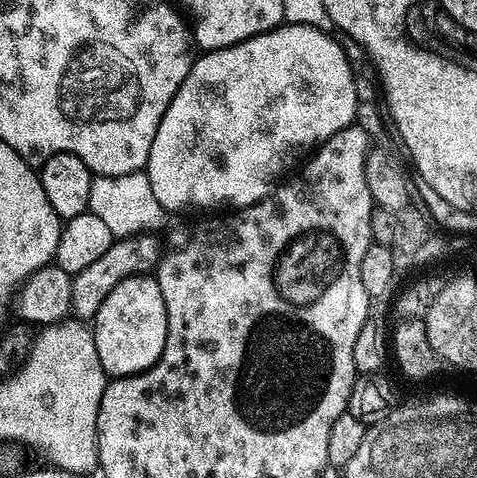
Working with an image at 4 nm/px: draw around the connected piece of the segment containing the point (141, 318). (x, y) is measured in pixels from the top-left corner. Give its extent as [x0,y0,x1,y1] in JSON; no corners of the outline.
[93,273,167,377]

